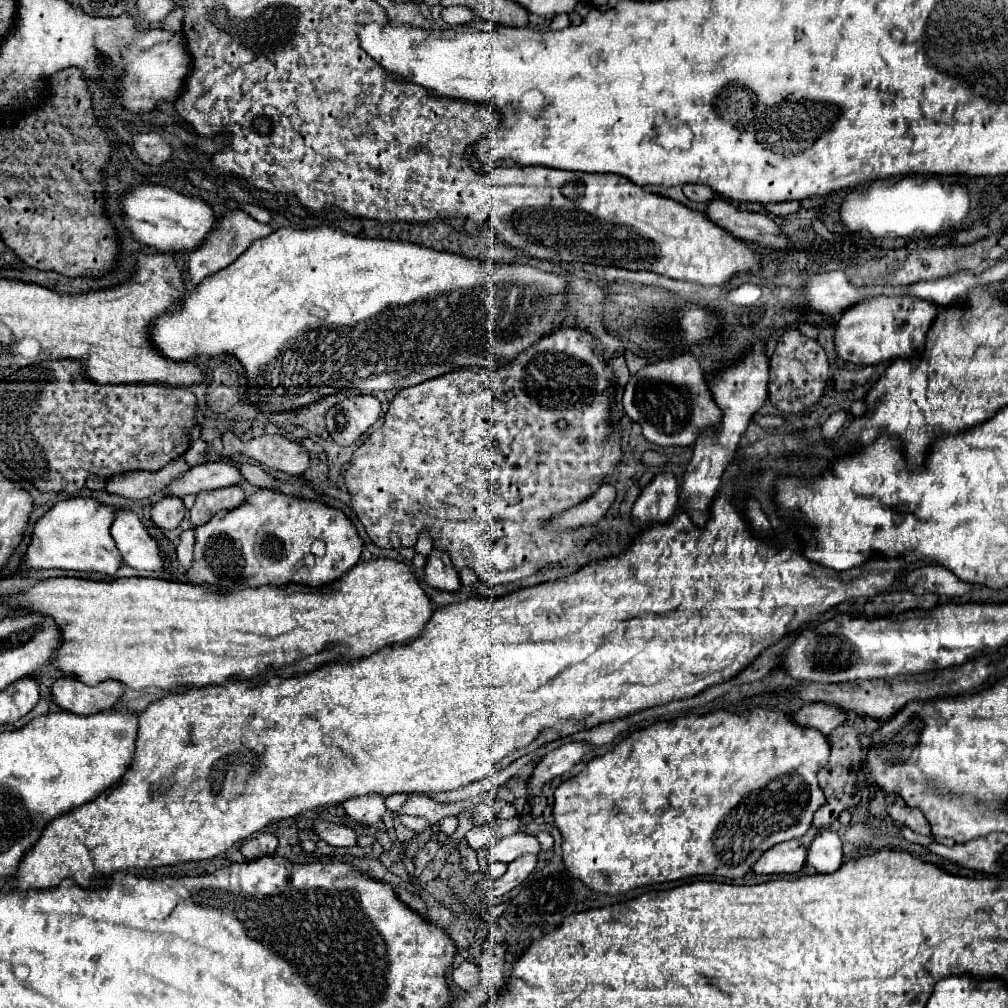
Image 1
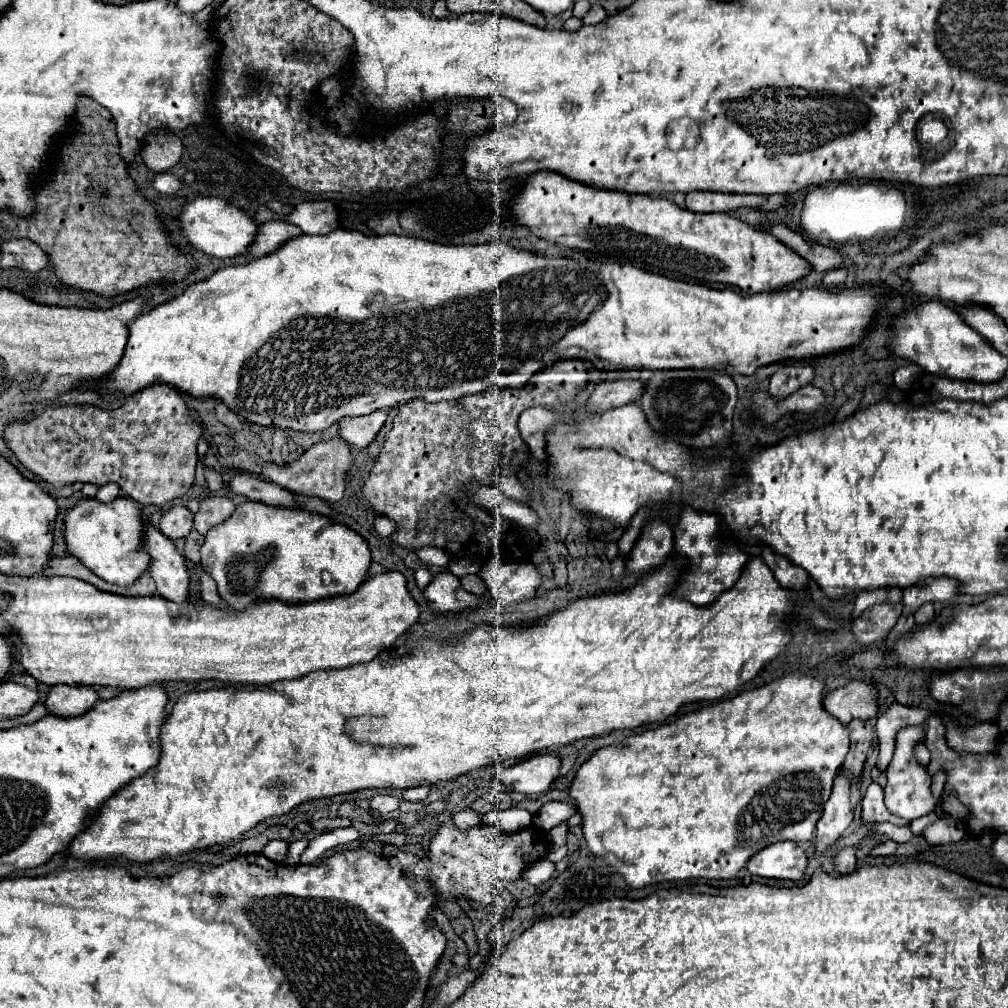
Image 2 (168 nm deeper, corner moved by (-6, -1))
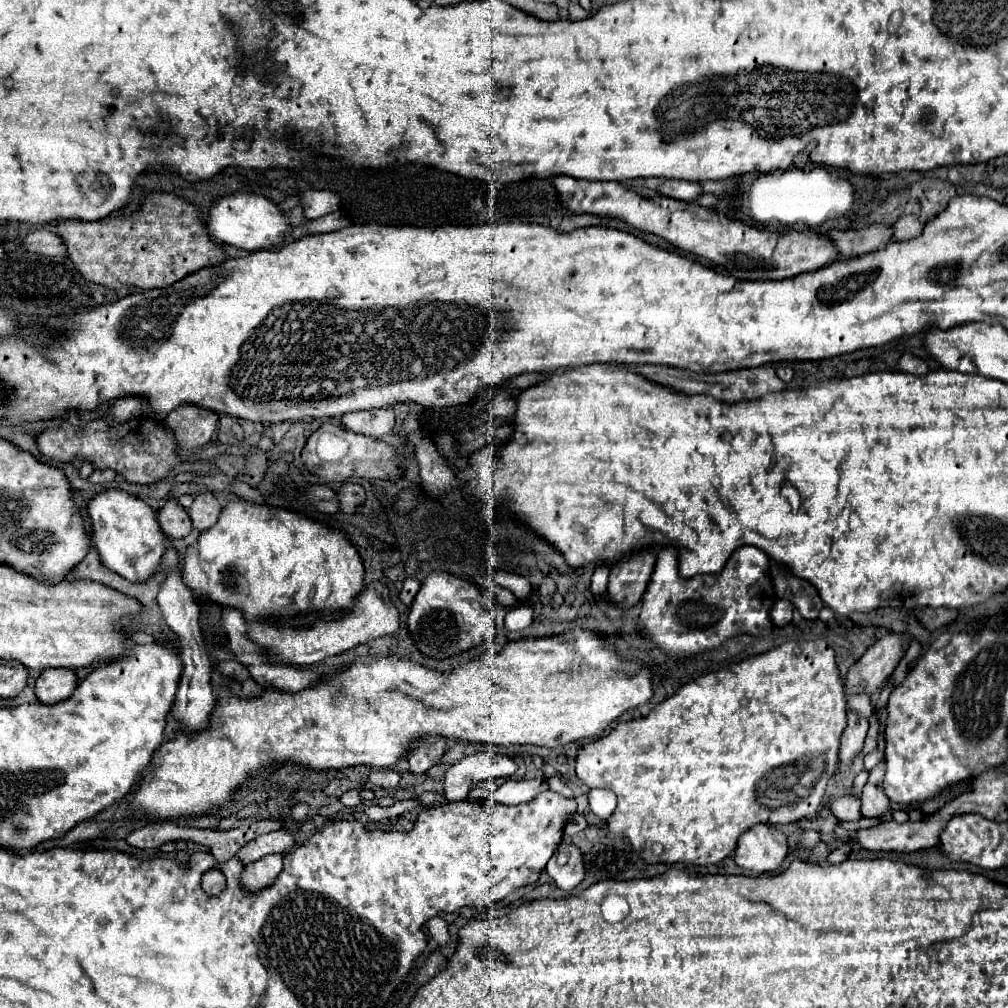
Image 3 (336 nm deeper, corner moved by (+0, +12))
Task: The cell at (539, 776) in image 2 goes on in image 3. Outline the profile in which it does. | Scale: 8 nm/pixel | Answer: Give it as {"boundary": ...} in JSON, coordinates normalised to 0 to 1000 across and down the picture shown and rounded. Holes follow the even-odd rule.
{"boundary":[[[472,747],[460,751],[452,759],[442,763],[440,771],[440,791],[444,795],[464,793],[468,777],[478,777],[484,773],[494,773],[510,769],[514,763],[512,755],[502,749]]]}

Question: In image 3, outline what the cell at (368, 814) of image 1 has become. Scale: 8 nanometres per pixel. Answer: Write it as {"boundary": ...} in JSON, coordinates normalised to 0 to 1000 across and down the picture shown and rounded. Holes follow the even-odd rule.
{"boundary":[[[371,763],[367,767],[365,775],[367,775],[369,781],[377,781],[377,783],[393,781],[397,777],[397,767],[391,765],[391,763]]]}

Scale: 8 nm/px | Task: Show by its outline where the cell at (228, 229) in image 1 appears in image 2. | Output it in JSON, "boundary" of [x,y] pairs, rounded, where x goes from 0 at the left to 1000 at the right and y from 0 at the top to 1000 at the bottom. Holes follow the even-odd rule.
{"boundary":[[[268,218],[262,222],[256,222],[256,232],[252,240],[244,248],[244,256],[258,256],[262,252],[272,250],[276,244],[280,244],[284,238],[300,232],[300,228],[292,222],[278,220],[278,218]]]}

